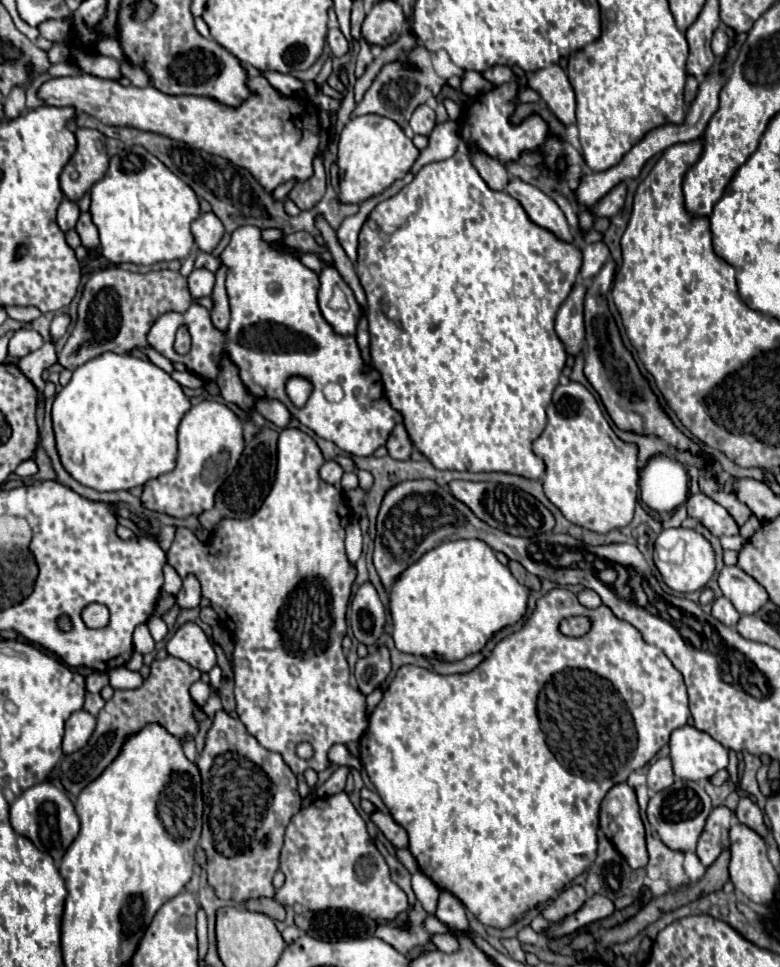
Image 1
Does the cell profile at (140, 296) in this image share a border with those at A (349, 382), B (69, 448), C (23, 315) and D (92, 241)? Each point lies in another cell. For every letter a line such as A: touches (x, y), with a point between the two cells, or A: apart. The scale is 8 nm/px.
A: touches (162, 315)
B: touches (100, 355)
C: apart
D: apart

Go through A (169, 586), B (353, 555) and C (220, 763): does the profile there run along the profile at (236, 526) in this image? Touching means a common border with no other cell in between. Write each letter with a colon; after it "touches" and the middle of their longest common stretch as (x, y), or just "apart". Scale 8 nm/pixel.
A: touches (175, 570)
B: touches (344, 543)
C: touches (266, 747)

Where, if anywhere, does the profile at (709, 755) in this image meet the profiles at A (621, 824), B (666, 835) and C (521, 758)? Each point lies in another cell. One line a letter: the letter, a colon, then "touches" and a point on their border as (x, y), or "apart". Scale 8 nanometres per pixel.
A: apart
B: touches (689, 780)
C: touches (673, 730)

